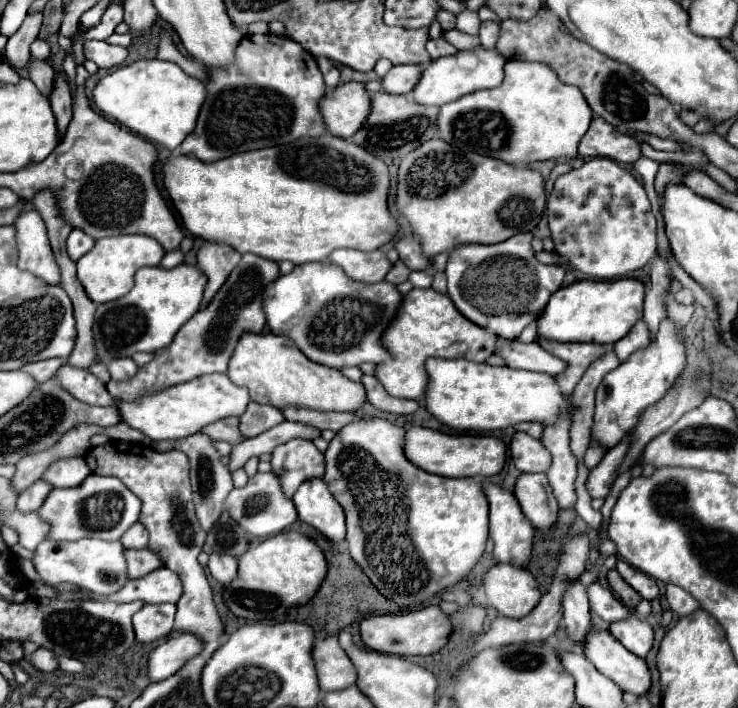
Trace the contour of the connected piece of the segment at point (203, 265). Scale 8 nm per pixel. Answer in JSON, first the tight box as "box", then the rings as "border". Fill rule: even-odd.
{"box":[198,243,240,307],"border":[[[206,243],[198,251],[198,267],[208,277],[208,283],[206,283],[206,289],[204,289],[202,307],[206,307],[206,303],[218,293],[218,287],[224,285],[226,275],[230,275],[230,271],[238,265],[238,259],[240,259],[240,253],[234,251],[228,245]]]}

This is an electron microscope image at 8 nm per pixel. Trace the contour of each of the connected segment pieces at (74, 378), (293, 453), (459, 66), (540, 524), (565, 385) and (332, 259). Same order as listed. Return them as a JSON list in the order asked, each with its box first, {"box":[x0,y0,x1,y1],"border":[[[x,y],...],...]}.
[{"box":[56,365,114,407],"border":[[[62,365],[56,373],[56,381],[82,403],[100,407],[114,403],[114,397],[106,391],[106,385],[100,379],[96,379],[88,369]]]},{"box":[272,439,324,497],"border":[[[290,439],[272,451],[272,471],[280,479],[282,493],[292,497],[302,481],[324,477],[324,453],[312,441]]]},{"box":[410,47,506,107],"border":[[[484,47],[470,49],[470,51],[458,51],[456,55],[450,55],[450,57],[440,57],[424,69],[424,73],[422,73],[418,85],[414,87],[414,91],[410,93],[410,97],[420,105],[438,105],[440,107],[444,103],[456,101],[458,97],[462,97],[466,93],[498,87],[504,79],[504,71],[502,71],[504,65],[506,65],[506,59],[502,59],[502,55],[498,55],[496,49],[484,49]]]},{"box":[514,473,558,531],"border":[[[522,473],[514,485],[514,495],[536,529],[548,531],[554,525],[558,503],[544,473]]]},{"box":[536,337,610,403],"border":[[[536,337],[536,343],[566,363],[566,371],[554,377],[556,383],[560,385],[566,403],[570,403],[570,395],[580,377],[584,375],[584,371],[588,369],[588,365],[600,359],[606,351],[610,351],[610,345],[600,343],[560,343],[560,341],[548,341],[544,337]]]},{"box":[328,249,392,283],"border":[[[336,249],[330,253],[328,263],[342,267],[350,279],[362,281],[362,283],[384,281],[384,275],[392,267],[388,257],[380,249],[370,253],[362,253],[356,249]]]}]

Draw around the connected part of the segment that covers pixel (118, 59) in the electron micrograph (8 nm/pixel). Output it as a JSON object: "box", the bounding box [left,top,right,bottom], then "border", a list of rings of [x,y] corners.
{"box":[84,41,128,69],"border":[[[84,41],[84,57],[94,61],[102,69],[112,69],[124,63],[128,51],[106,41]]]}

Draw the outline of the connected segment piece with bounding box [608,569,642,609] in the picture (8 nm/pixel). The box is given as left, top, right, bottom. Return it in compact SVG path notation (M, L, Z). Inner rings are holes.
M616 569L608 571L608 585L610 585L610 589L622 599L622 603L624 603L626 607L630 607L630 609L634 609L634 607L642 601L642 597L620 577L620 573L618 573Z

